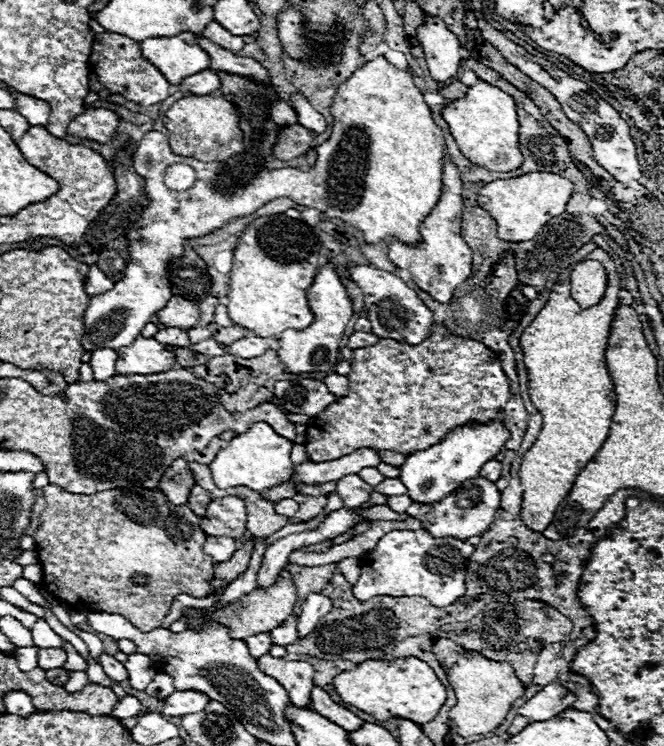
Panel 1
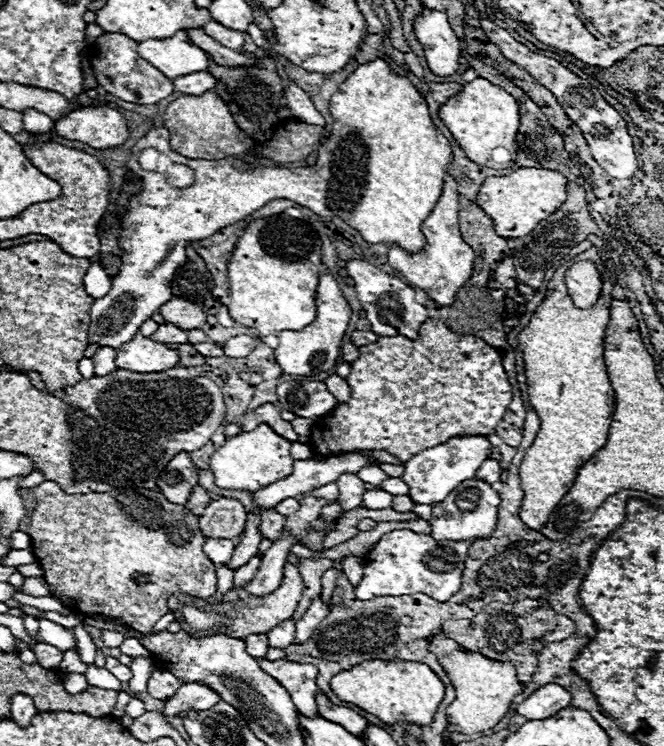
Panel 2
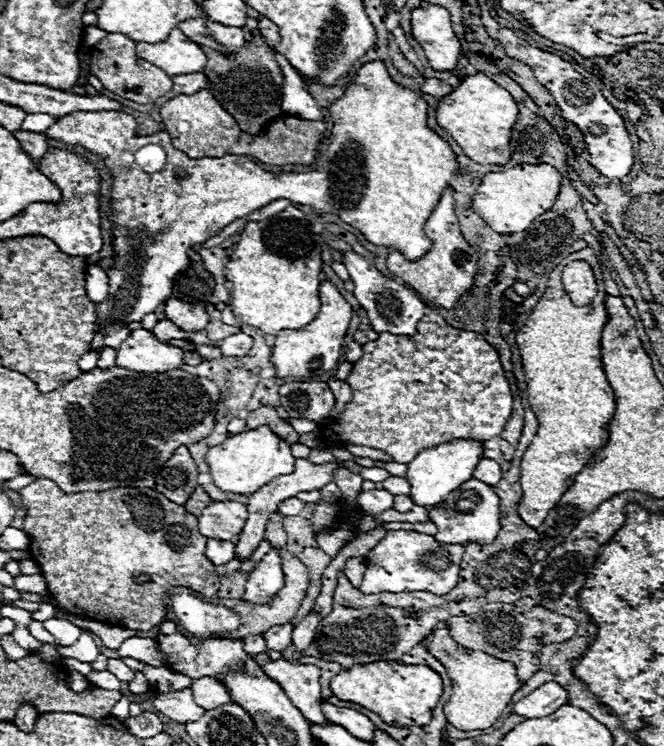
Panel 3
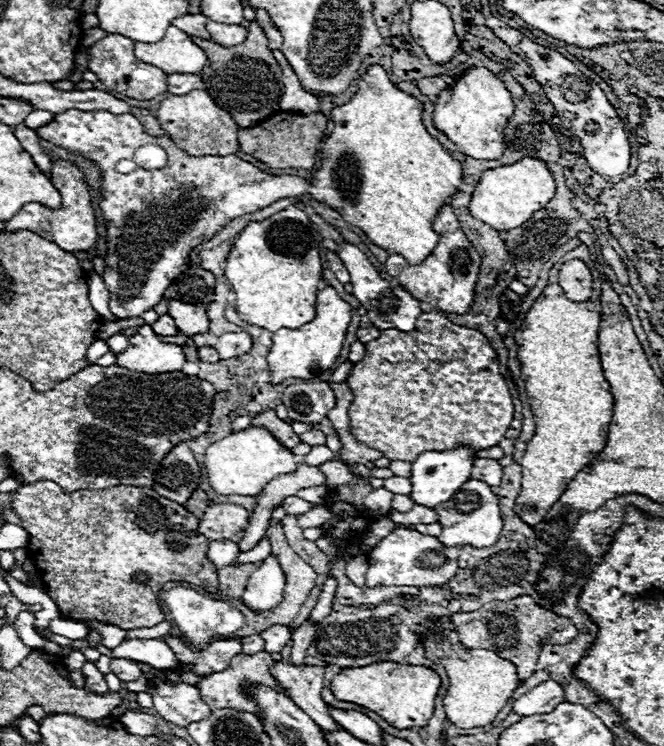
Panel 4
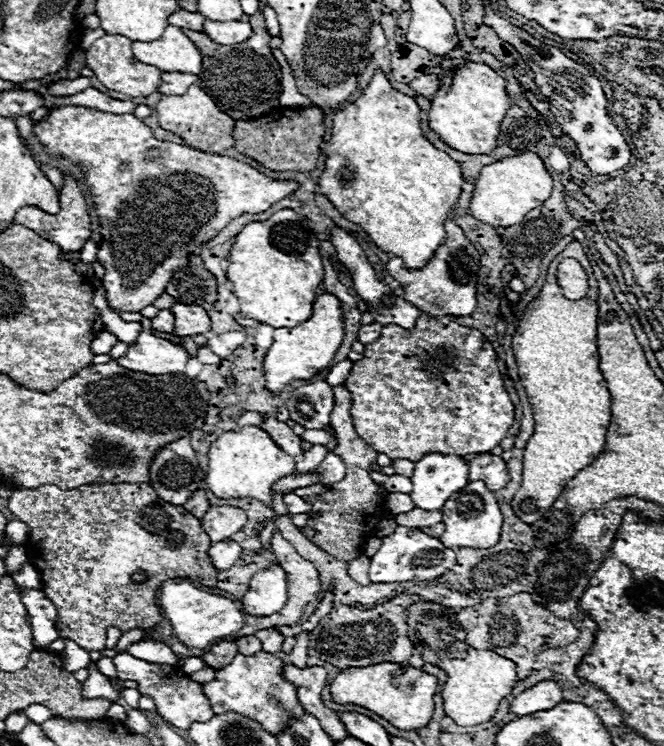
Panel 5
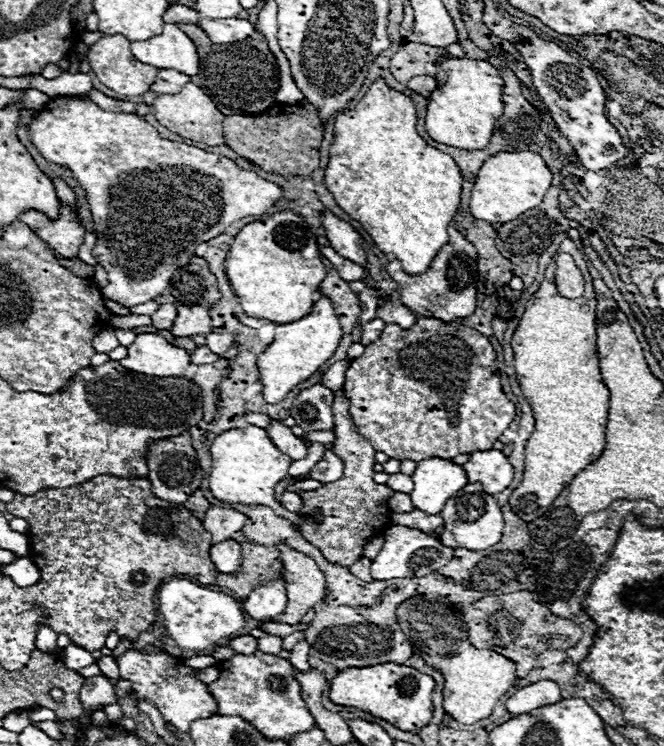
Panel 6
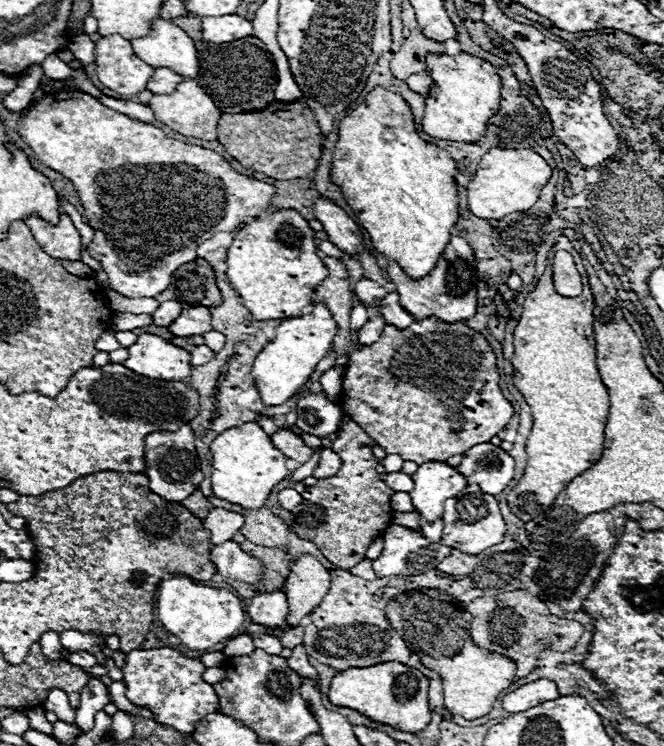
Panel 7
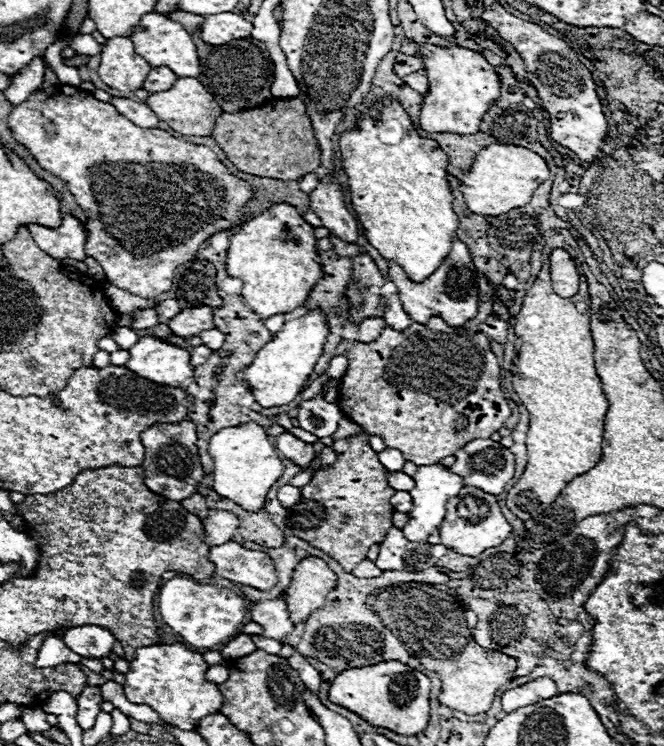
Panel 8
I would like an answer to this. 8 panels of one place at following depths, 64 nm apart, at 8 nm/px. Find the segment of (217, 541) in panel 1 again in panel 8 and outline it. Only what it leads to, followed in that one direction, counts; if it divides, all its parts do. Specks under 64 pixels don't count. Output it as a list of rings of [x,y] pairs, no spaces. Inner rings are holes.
[[[224,542],[210,548],[210,560],[216,566],[214,574],[234,582],[252,586],[256,590],[268,590],[276,584],[274,564],[264,552],[252,552],[238,542]]]

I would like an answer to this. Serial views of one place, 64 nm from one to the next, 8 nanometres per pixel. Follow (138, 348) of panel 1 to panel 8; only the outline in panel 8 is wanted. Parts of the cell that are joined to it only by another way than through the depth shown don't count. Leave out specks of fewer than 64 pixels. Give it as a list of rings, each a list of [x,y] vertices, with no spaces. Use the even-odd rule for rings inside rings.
[[[142,336],[128,352],[128,370],[152,382],[188,386],[194,376],[188,350],[168,344],[156,336]]]

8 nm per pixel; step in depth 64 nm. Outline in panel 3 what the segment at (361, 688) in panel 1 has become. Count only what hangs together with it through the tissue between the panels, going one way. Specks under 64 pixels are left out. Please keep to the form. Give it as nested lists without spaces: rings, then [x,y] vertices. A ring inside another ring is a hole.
[[[378,660],[356,664],[332,678],[332,692],[338,700],[354,702],[376,712],[390,726],[426,726],[442,696],[442,678],[424,664],[402,664]]]

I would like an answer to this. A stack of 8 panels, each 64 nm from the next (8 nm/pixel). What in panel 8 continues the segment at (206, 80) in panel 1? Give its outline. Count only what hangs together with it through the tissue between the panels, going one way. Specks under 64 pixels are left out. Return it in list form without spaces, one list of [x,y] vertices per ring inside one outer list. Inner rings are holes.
[[[158,66],[158,68],[152,68],[152,74],[148,74],[142,88],[148,92],[164,92],[164,90],[170,90],[172,82],[176,82],[176,80],[178,80],[178,76],[170,68]]]

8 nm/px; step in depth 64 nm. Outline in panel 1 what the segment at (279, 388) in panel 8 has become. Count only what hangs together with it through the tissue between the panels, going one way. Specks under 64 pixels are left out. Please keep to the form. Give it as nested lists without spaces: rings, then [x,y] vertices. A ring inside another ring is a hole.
[[[326,262],[316,272],[316,278],[314,278],[312,286],[308,288],[306,296],[308,296],[308,306],[310,306],[316,322],[312,322],[312,326],[308,326],[308,330],[282,334],[278,356],[286,364],[286,372],[292,372],[292,374],[300,374],[300,372],[334,372],[344,328],[346,328],[346,324],[350,322],[350,318],[354,314],[352,300],[350,300],[346,288],[342,284],[338,272],[336,272],[334,262]]]

